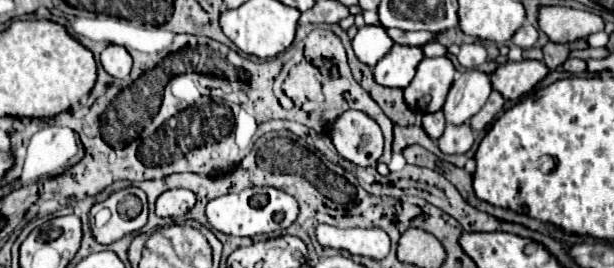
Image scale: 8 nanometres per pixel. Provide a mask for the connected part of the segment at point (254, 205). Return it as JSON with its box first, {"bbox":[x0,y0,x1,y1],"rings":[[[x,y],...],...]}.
{"bbox":[205,187,299,237],"rings":[[[249,187],[249,189],[243,189],[241,193],[221,195],[209,201],[205,213],[207,213],[207,221],[217,231],[223,231],[227,235],[255,237],[261,233],[287,229],[297,219],[299,207],[297,207],[297,201],[285,191],[279,191],[273,187]]]}

